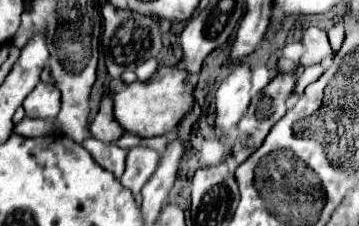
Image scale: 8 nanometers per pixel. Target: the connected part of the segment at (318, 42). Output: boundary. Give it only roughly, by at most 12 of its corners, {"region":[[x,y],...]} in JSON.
{"region":[[310,27],[302,39],[302,67],[324,63],[334,53],[326,31]]}

